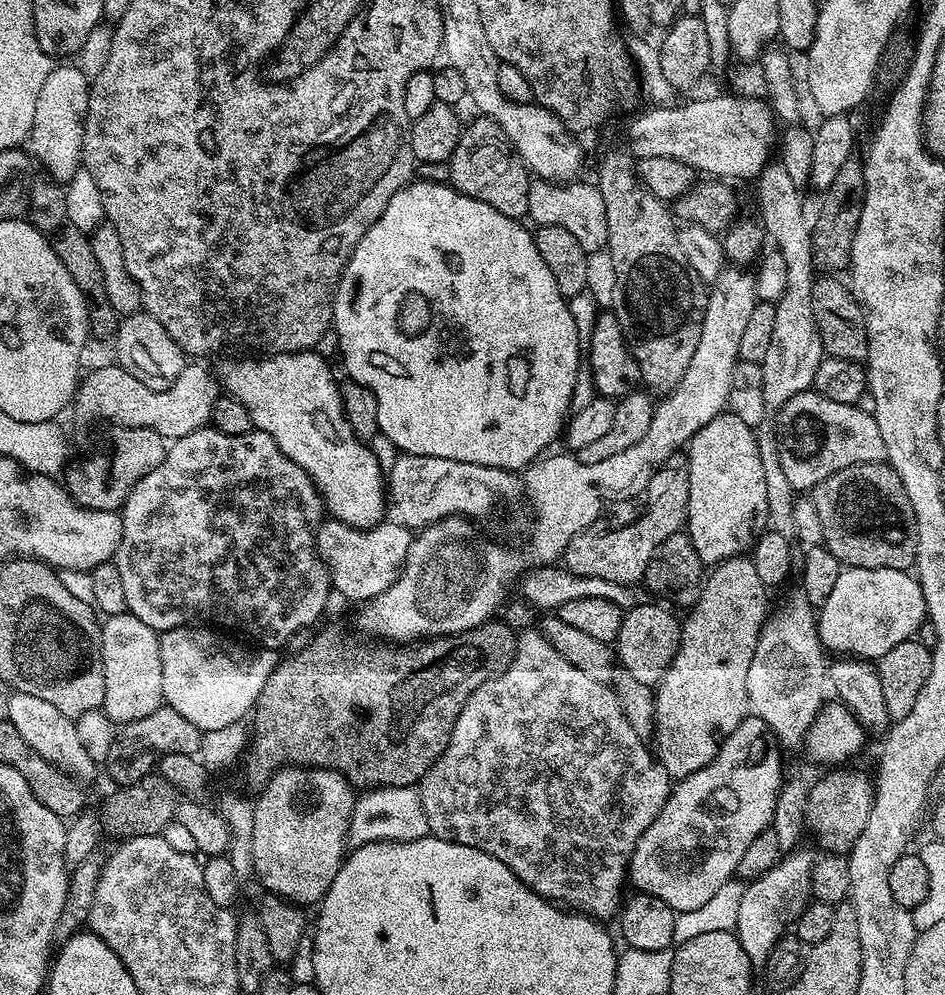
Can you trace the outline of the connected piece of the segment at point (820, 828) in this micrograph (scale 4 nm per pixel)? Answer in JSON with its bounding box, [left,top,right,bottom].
[805,770,874,854]

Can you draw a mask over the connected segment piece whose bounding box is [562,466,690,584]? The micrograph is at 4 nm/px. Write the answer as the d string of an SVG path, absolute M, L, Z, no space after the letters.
M665 466L654 474L654 478L648 483L646 501L648 509L637 520L624 524L621 528L609 527L608 538L614 540L614 544L606 544L608 548L620 548L620 544L626 540L626 548L618 552L618 558L598 558L602 552L598 552L598 530L594 538L594 530L579 532L566 547L562 557L563 567L568 568L574 574L586 578L606 578L606 582L622 582L623 584L640 584L646 574L646 566L650 566L650 558L654 558L654 550L670 538L670 534L681 531L688 519L688 499L690 498L690 482L688 481L687 467L672 468Z

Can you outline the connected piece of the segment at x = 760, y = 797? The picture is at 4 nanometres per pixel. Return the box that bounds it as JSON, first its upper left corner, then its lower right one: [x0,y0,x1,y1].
[627,714,786,914]

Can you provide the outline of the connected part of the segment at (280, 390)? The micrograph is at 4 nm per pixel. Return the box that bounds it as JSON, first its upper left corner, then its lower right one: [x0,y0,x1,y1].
[222,350,386,528]

